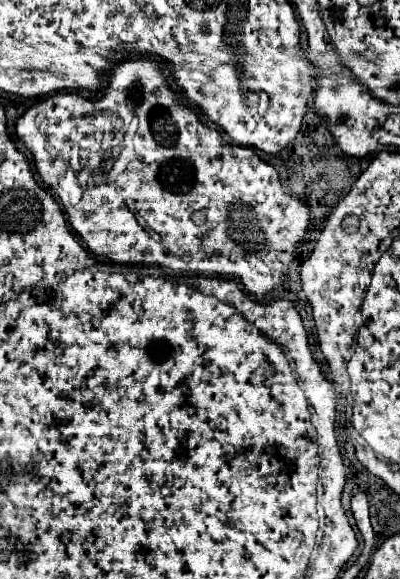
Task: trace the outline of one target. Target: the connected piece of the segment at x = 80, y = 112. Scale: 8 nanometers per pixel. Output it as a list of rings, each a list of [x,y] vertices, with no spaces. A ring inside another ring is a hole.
[[[147,58],[119,62],[109,72],[107,82],[109,86],[99,100],[83,98],[75,92],[59,92],[35,104],[17,120],[17,138],[31,150],[41,180],[55,190],[69,224],[87,248],[95,256],[107,256],[121,264],[161,264],[181,272],[233,276],[243,280],[247,292],[255,298],[263,298],[281,286],[285,270],[297,258],[295,248],[309,228],[309,208],[289,194],[283,194],[275,168],[263,162],[252,148],[233,147],[217,130],[203,126],[189,108],[173,98],[175,94],[157,62]],[[133,118],[139,118],[139,130],[131,146],[127,146],[123,144],[123,134]],[[119,176],[133,178],[133,192],[119,192],[117,188],[117,196],[101,198],[101,192]]]

